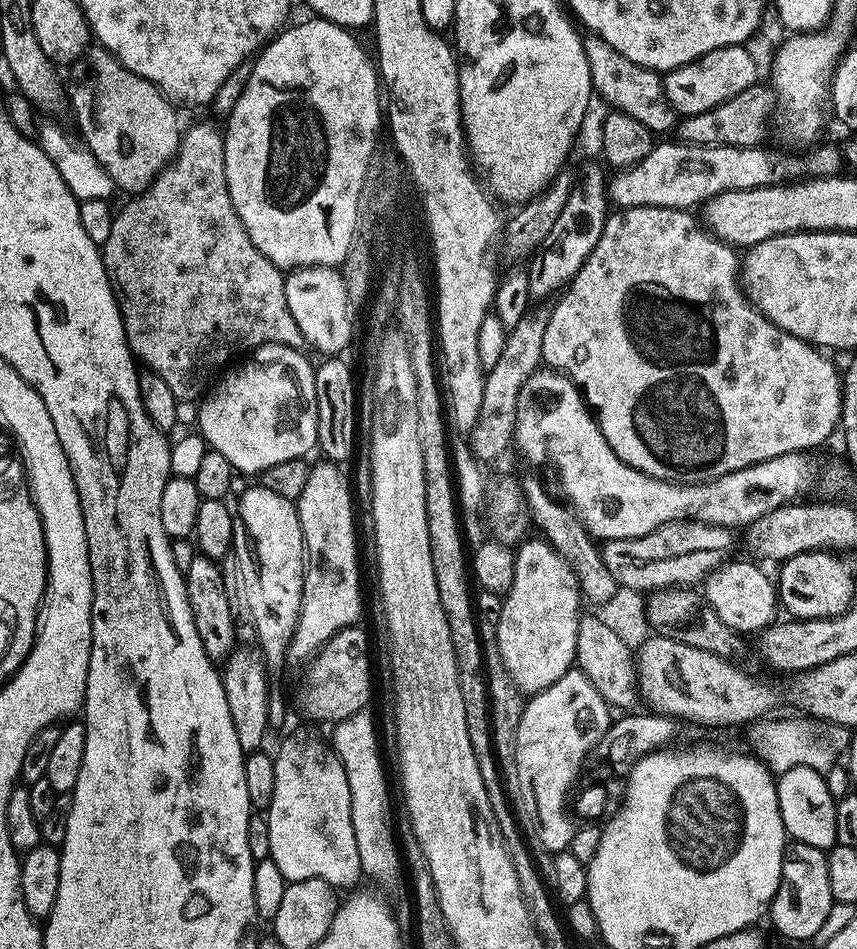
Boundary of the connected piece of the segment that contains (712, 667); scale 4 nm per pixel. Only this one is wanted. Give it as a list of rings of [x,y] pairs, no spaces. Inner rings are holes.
[[[668,634],[649,635],[638,648],[638,663],[634,668],[634,676],[638,681],[638,696],[645,700],[651,711],[662,716],[671,716],[677,721],[689,720],[692,724],[709,724],[712,728],[728,728],[731,724],[751,725],[761,718],[767,717],[782,700],[782,692],[775,683],[766,688],[762,686],[762,678],[743,672],[731,659],[710,654],[706,650],[698,650],[694,646],[686,646],[678,638]]]

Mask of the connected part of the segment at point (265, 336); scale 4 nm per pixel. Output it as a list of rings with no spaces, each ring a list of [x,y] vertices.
[[[196,124],[193,128],[185,127],[180,138],[180,149],[177,150],[171,164],[156,177],[155,183],[148,188],[147,192],[129,200],[132,201],[121,212],[119,209],[113,215],[110,238],[106,238],[106,242],[102,245],[104,269],[108,275],[112,293],[116,296],[116,305],[120,307],[120,316],[124,320],[124,333],[133,357],[147,371],[160,375],[162,381],[170,386],[170,390],[176,395],[178,401],[185,402],[185,400],[192,399],[195,401],[197,398],[203,397],[206,392],[204,387],[208,383],[210,383],[209,385],[213,383],[214,377],[225,367],[223,364],[231,356],[239,357],[241,354],[251,353],[266,344],[287,344],[289,348],[298,349],[305,347],[306,341],[302,330],[298,330],[298,322],[294,322],[294,318],[290,314],[290,306],[286,302],[285,273],[258,251],[250,234],[245,230],[244,223],[240,221],[234,210],[234,202],[230,198],[226,170],[224,169],[224,138],[218,128],[216,130],[208,124]]]

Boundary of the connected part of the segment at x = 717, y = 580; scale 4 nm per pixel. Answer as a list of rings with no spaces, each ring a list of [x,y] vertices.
[[[732,560],[724,562],[709,573],[702,584],[702,596],[707,607],[722,618],[727,628],[731,628],[737,634],[763,630],[777,619],[778,588],[772,580],[763,572],[759,563],[748,560]]]

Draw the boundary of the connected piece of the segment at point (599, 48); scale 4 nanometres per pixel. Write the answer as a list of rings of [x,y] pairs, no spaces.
[[[591,34],[583,37],[586,66],[590,66],[590,82],[592,91],[609,105],[609,109],[630,114],[630,118],[638,118],[642,126],[646,126],[653,134],[668,131],[677,123],[678,114],[672,109],[664,97],[664,82],[661,73],[646,66],[638,66],[638,62],[630,62],[630,58],[622,58],[610,42],[601,36]]]

